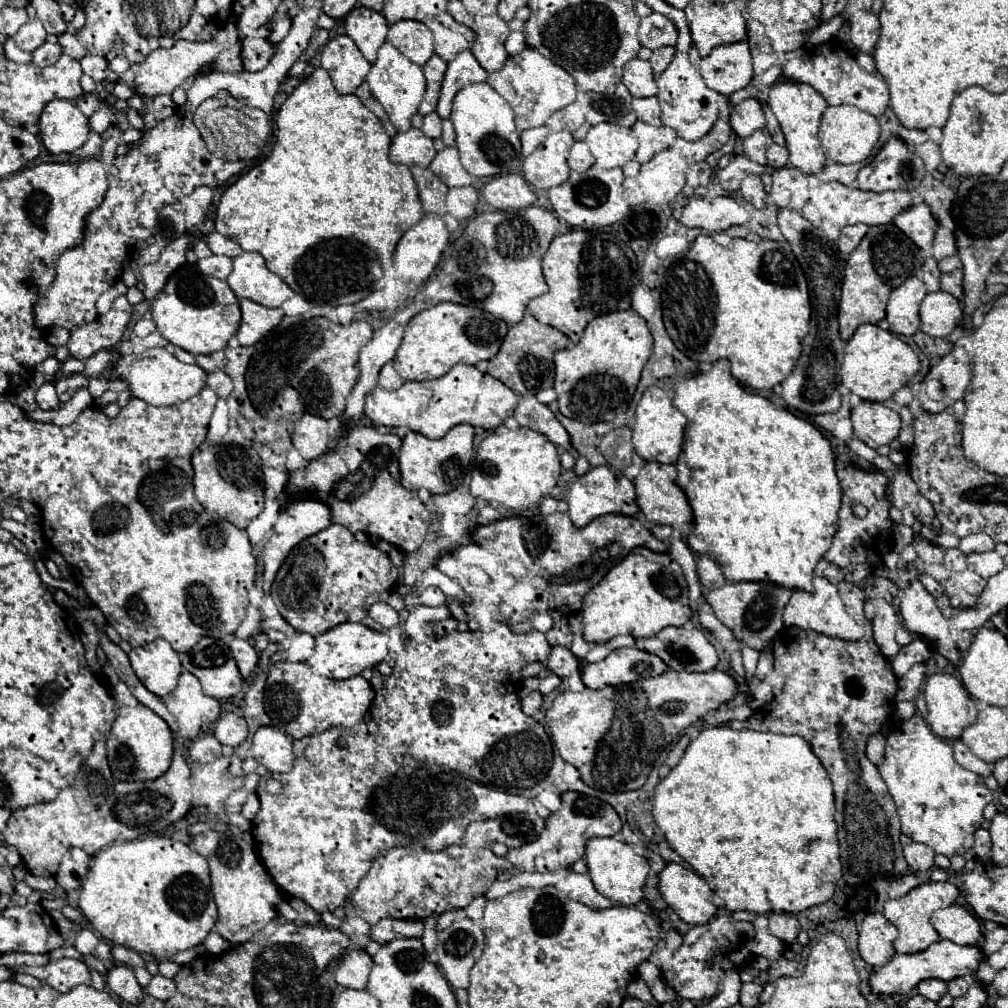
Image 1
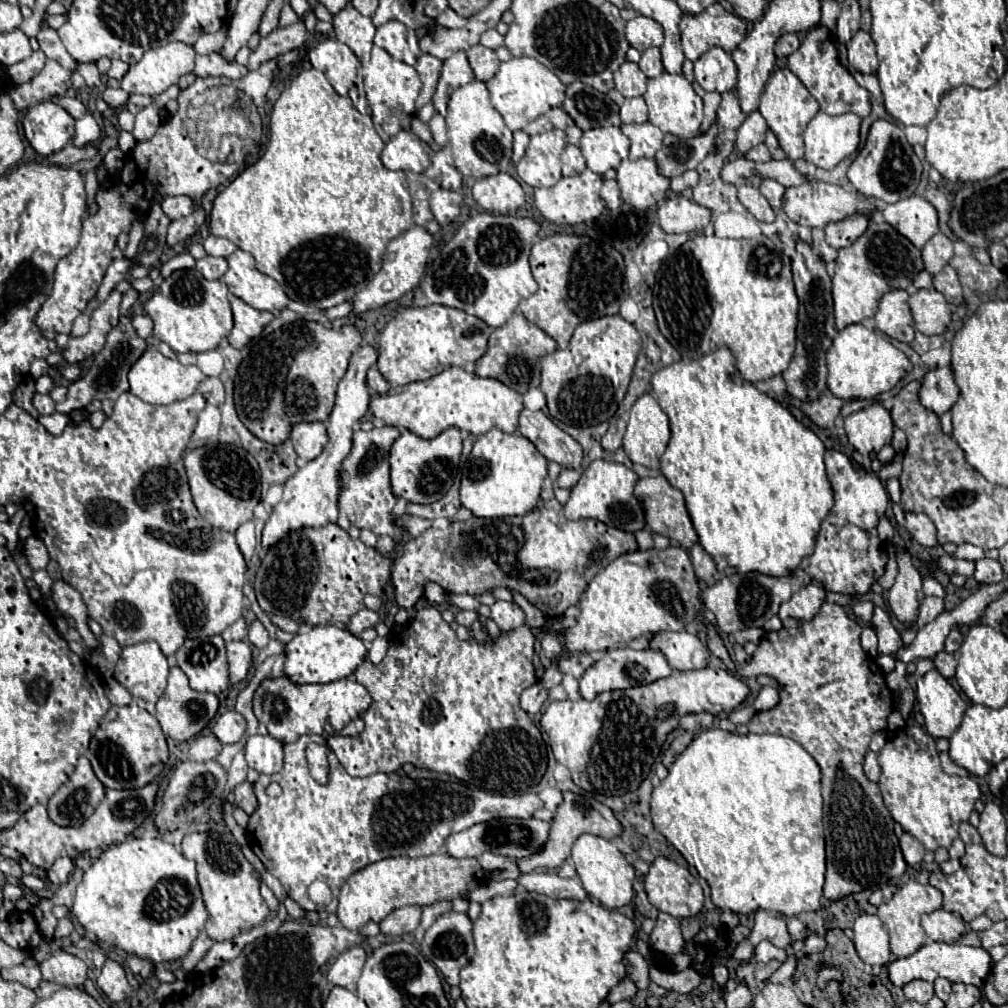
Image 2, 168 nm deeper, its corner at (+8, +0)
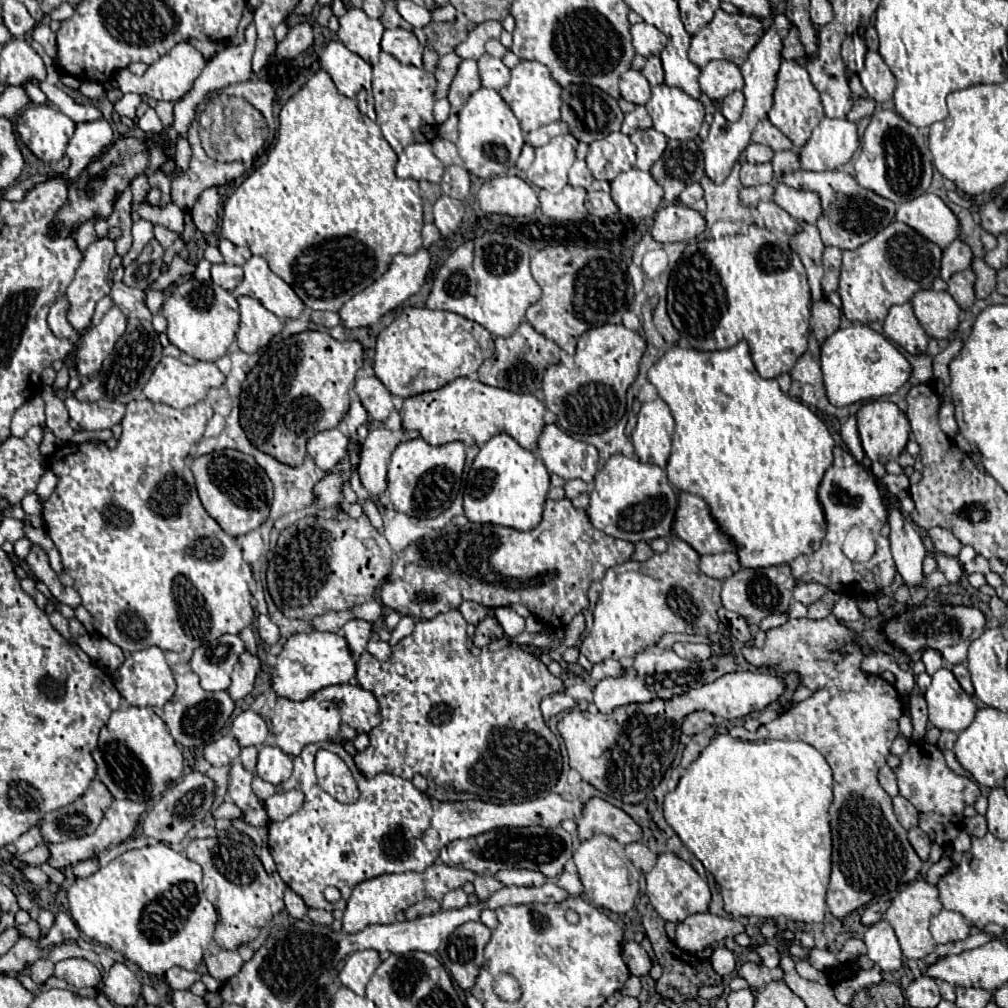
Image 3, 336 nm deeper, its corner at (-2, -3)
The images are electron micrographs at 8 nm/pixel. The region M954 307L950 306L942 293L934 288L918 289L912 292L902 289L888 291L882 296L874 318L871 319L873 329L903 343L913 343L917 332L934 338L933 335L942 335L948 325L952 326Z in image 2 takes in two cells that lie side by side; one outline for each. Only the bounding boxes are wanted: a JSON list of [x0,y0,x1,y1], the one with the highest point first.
[[908,288,954,338],[871,289,916,343]]

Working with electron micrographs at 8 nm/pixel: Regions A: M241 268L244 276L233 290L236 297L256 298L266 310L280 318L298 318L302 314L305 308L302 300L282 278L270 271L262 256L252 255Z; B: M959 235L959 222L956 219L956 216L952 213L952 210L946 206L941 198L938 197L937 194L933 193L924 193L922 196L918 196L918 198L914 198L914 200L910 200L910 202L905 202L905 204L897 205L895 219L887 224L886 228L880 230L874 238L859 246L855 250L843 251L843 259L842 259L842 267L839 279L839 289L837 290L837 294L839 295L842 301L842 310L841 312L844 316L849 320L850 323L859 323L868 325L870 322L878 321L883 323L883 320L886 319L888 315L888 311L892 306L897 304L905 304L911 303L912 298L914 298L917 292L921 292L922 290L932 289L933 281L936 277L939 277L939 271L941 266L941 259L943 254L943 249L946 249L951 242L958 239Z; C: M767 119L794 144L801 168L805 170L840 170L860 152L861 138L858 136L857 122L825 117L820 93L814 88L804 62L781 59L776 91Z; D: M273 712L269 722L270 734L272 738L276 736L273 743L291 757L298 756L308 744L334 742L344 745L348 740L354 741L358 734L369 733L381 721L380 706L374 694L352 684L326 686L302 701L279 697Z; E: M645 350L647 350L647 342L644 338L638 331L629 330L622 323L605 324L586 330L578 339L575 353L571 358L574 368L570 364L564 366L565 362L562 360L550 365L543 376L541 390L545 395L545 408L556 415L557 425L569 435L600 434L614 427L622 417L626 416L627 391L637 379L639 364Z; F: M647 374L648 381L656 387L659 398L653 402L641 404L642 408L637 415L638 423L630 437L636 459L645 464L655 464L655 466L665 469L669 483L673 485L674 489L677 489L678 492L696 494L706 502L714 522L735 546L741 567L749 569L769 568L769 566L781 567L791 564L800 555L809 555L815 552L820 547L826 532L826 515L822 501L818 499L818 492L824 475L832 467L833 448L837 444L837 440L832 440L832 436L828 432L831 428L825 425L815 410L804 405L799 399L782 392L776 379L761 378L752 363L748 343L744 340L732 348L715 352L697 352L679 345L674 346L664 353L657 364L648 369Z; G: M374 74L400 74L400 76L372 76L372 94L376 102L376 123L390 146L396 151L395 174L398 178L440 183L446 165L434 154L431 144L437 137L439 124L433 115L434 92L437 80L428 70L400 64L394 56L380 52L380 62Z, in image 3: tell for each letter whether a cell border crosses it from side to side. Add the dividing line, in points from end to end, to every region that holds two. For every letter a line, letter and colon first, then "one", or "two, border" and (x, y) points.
A: one
B: two, border (895, 220), (903, 221), (942, 249)
C: two, border (825, 117), (811, 130), (809, 138), (798, 150)
D: one
E: one
F: two, border (659, 396), (667, 405), (674, 420), (671, 448), (665, 468)
G: two, border (430, 142), (413, 141), (398, 154)

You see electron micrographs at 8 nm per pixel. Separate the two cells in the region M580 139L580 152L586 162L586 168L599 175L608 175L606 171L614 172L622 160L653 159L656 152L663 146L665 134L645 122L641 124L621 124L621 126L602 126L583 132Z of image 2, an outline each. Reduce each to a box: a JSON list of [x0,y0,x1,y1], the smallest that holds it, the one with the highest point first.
[[621,123,665,160],[580,126,630,175]]

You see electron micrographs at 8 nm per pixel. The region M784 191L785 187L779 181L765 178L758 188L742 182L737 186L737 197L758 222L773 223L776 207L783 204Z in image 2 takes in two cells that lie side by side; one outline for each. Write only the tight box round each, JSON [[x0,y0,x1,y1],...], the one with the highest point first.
[[757,178,785,209],[737,182,776,223]]

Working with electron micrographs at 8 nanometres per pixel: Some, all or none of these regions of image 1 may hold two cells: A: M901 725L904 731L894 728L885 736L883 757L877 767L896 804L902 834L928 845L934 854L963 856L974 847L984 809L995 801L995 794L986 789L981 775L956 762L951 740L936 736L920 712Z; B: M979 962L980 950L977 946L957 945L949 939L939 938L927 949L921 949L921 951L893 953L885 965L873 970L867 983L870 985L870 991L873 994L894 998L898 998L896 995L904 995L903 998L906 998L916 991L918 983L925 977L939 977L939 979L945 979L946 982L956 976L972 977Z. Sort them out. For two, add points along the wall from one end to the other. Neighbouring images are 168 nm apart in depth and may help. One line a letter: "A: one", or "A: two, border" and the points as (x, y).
A: one
B: one

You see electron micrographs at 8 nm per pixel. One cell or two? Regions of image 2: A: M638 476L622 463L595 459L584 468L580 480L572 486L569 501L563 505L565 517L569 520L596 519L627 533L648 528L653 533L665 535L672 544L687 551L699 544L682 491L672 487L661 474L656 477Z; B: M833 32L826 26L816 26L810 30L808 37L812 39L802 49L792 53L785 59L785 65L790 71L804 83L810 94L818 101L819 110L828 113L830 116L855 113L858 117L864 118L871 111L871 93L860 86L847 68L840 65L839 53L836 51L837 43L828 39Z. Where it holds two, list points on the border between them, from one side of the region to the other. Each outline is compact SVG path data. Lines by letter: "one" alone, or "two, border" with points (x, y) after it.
A: two, border (641, 478), (634, 485), (634, 493), (643, 508), (647, 527)
B: one

